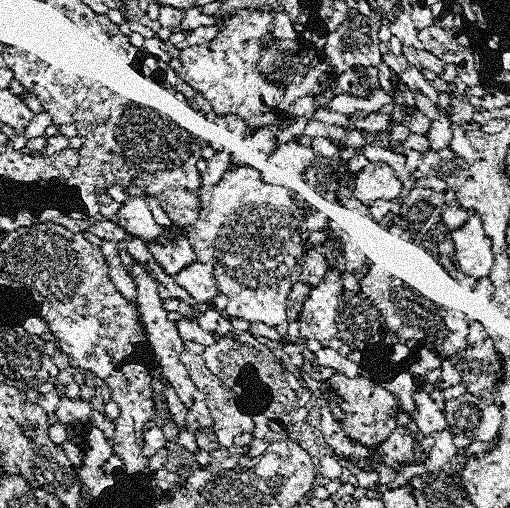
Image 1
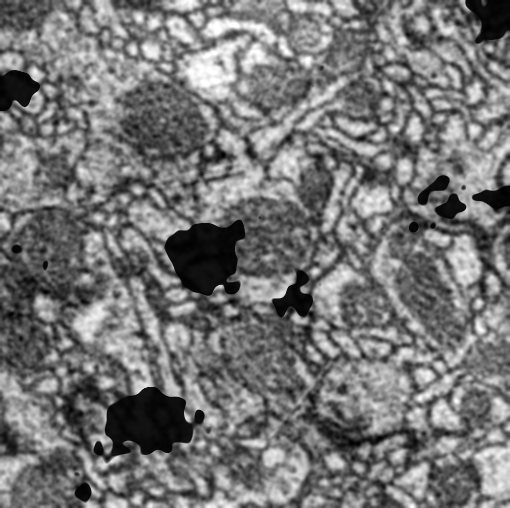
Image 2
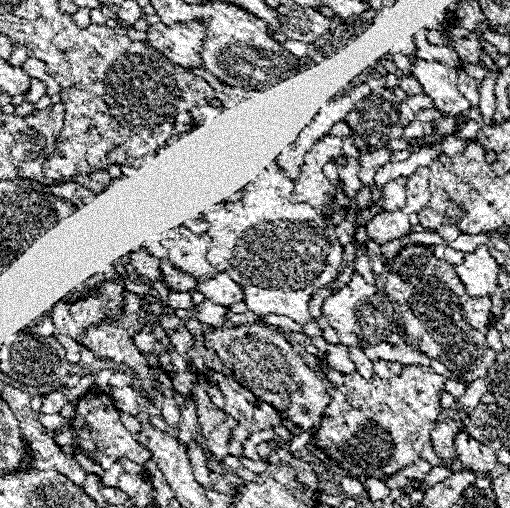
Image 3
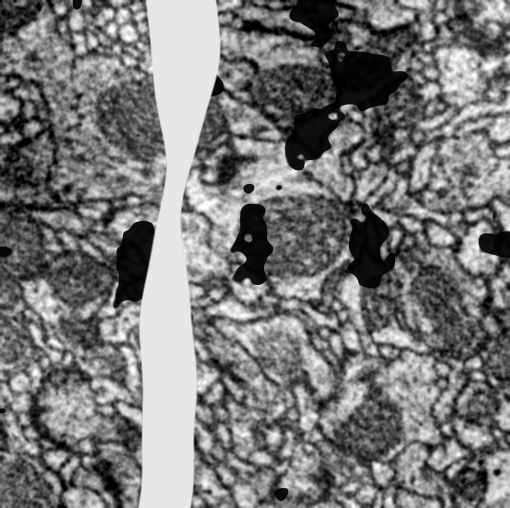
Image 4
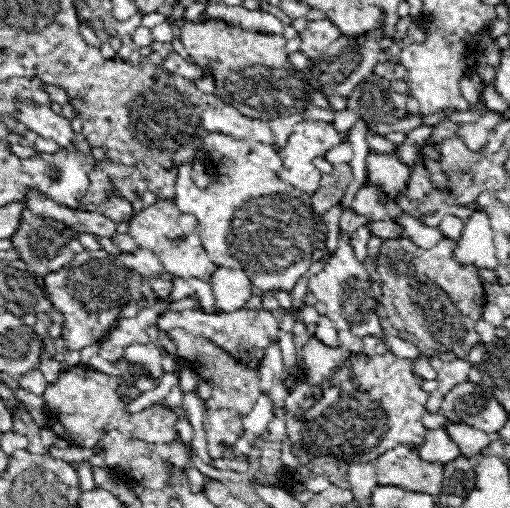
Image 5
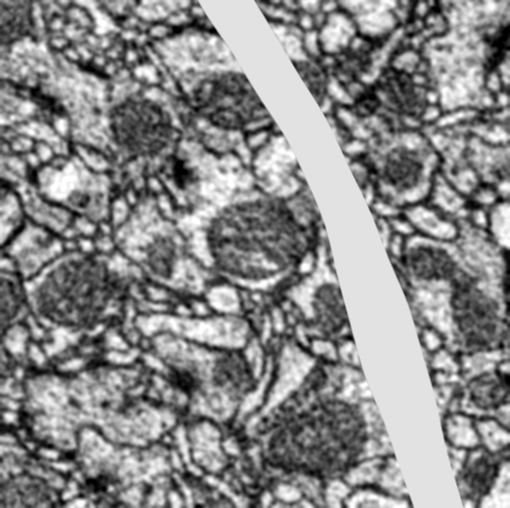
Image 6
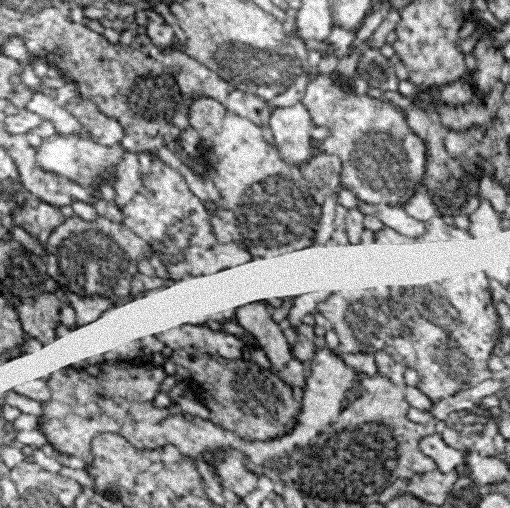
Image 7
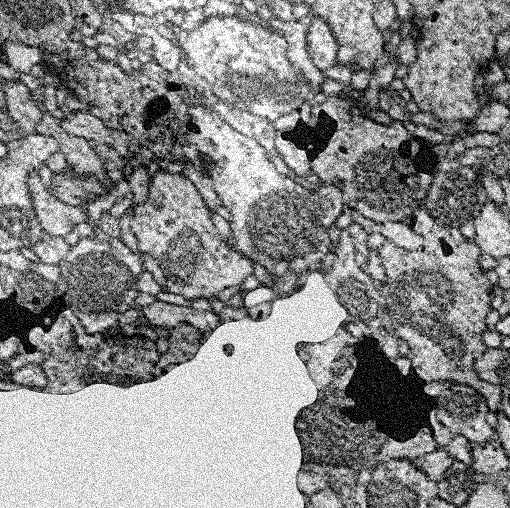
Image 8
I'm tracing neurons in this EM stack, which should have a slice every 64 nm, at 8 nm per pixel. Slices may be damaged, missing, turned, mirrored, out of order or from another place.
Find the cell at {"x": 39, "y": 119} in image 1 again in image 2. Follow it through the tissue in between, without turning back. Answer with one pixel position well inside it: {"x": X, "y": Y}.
{"x": 52, "y": 107}

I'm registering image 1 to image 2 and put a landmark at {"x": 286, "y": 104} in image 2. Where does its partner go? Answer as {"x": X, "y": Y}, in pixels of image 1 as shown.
{"x": 295, "y": 87}

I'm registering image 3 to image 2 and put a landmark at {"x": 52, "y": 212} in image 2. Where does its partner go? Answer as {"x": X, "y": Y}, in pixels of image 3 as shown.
{"x": 29, "y": 183}

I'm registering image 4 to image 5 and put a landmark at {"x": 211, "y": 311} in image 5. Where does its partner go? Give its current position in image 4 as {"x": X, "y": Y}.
{"x": 240, "y": 313}

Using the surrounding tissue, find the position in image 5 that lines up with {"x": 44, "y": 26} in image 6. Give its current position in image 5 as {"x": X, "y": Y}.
{"x": 73, "y": 14}

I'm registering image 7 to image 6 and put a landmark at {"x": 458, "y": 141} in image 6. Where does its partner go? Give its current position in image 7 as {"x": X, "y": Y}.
{"x": 433, "y": 128}

